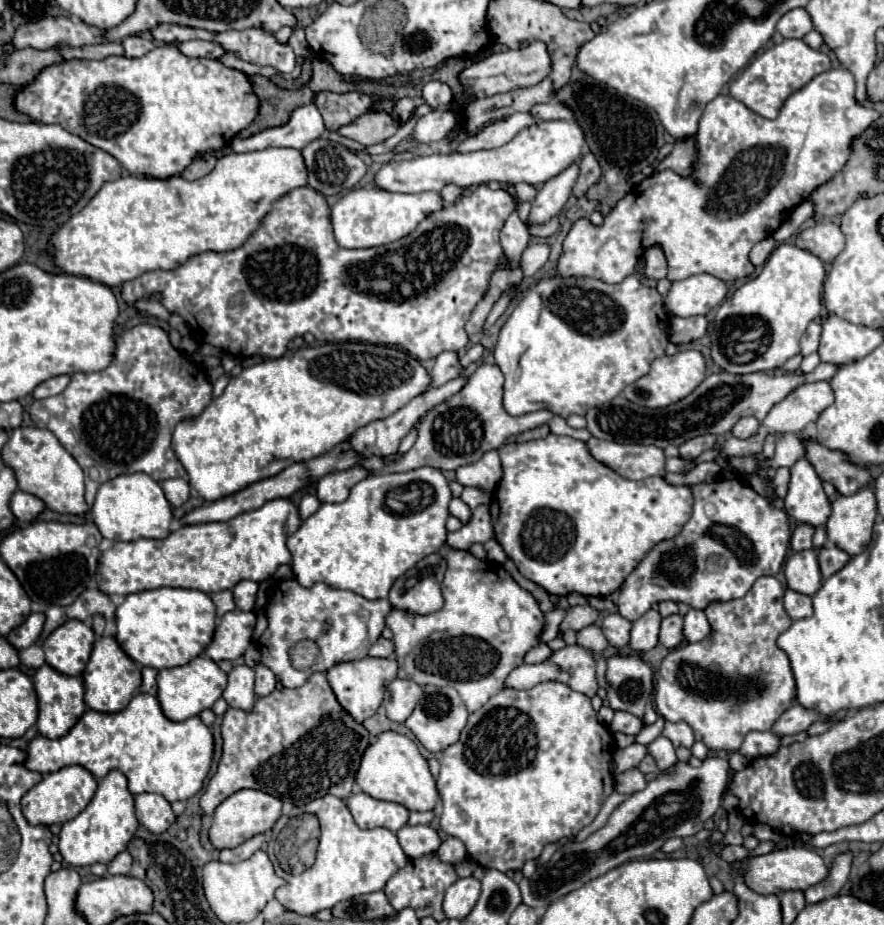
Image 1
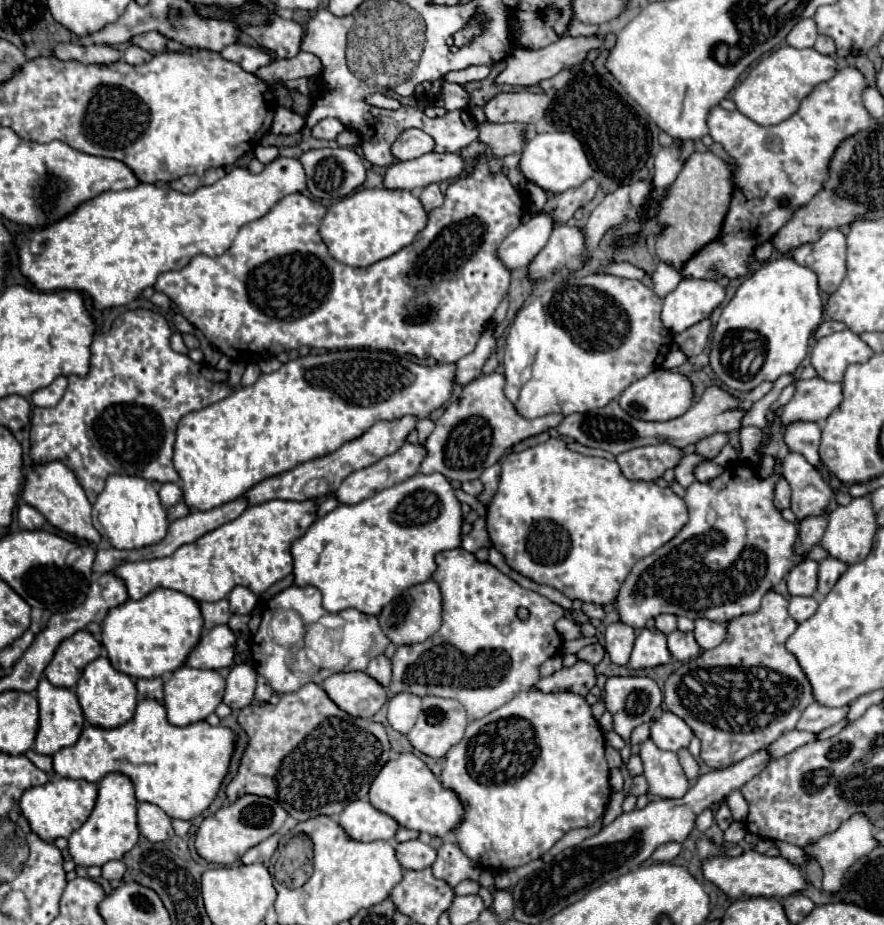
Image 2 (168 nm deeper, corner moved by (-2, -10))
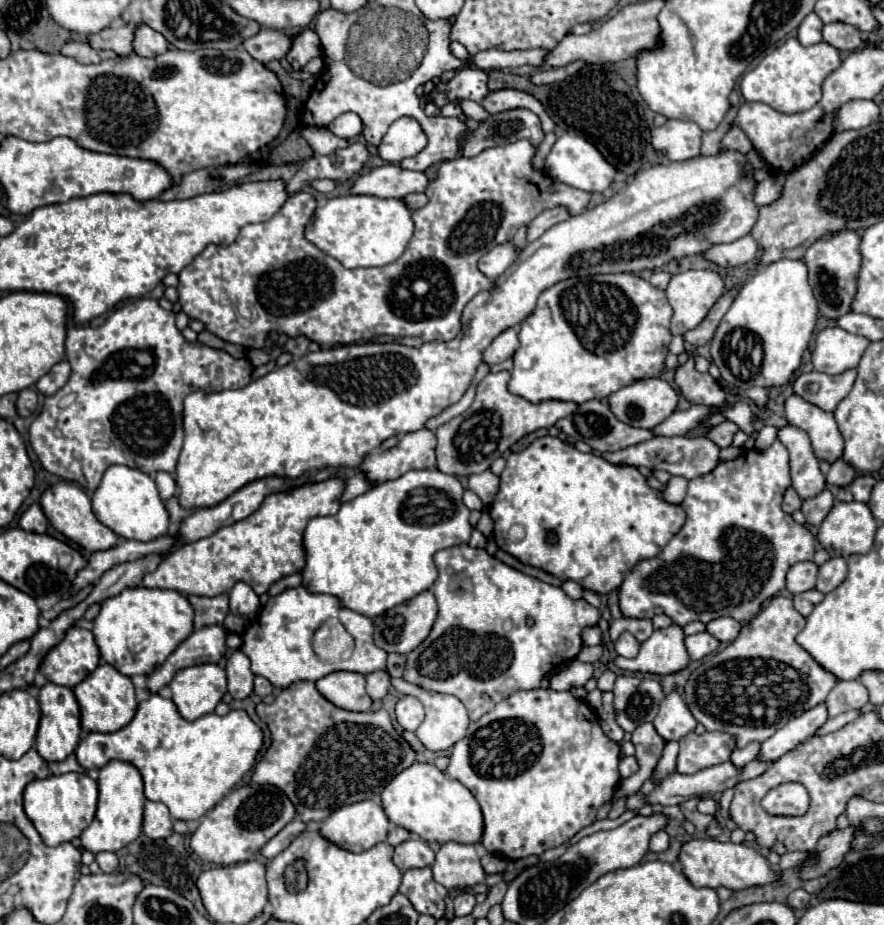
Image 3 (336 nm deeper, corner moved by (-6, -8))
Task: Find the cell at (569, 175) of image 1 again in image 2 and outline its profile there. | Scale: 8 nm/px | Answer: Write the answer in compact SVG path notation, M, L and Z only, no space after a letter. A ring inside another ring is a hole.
M539 213L529 223L519 225L499 245L497 255L501 263L509 271L527 267L531 259L541 251L541 247L545 247L551 231L553 231L553 219L549 219L549 215L545 213Z

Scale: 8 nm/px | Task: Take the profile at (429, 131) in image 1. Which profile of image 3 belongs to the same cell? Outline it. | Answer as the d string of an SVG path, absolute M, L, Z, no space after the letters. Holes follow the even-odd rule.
M413 117L397 119L379 145L379 157L389 163L401 163L407 157L415 157L425 149L427 137L421 133L421 125Z

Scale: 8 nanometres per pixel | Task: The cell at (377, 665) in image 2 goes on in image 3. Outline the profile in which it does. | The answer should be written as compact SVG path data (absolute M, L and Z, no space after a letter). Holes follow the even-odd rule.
M373 671L373 673L367 675L367 693L375 701L383 699L387 695L389 687L391 687L391 677L389 677L387 671Z

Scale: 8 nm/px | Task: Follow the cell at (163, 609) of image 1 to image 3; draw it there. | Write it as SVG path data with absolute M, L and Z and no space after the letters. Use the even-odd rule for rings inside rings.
M125 589L117 597L103 601L101 611L93 621L93 635L101 657L127 677L153 673L191 633L193 607L185 595L167 589Z

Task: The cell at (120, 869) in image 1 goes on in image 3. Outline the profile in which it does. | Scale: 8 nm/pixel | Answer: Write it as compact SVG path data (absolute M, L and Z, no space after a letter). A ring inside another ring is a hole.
M97 853L95 859L97 859L103 873L113 873L119 869L119 859L115 853Z

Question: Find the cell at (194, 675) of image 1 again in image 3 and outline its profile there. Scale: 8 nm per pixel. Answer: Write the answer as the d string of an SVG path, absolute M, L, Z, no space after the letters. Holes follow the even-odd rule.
M195 665L175 673L169 683L171 699L187 721L195 721L205 713L213 713L227 693L227 677L219 665Z

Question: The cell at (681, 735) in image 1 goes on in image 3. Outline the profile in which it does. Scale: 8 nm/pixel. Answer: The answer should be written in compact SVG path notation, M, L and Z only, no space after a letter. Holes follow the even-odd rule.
M669 693L661 703L661 709L653 725L665 741L679 741L687 733L695 731L697 721L693 719L691 711L687 709L683 697L679 693Z

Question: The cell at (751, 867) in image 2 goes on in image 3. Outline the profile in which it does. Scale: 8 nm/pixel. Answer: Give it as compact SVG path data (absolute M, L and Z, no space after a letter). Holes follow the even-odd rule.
M695 839L681 847L679 863L683 865L683 873L695 887L717 889L721 885L733 891L743 891L749 887L763 887L779 881L779 873L771 869L769 861L759 851L755 851L745 843L735 845L731 841L721 843L717 839Z

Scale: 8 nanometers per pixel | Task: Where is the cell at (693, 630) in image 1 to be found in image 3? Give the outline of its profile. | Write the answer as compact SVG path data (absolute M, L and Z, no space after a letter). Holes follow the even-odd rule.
M719 617L707 623L707 633L713 635L721 645L733 641L739 635L739 629L741 629L741 623L731 617Z

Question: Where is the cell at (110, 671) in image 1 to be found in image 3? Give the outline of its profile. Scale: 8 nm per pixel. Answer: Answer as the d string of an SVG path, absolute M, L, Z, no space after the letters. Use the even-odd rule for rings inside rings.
M101 663L85 681L73 687L73 693L77 697L77 703L81 707L81 727L85 731L99 731L99 733L111 733L121 727L125 727L135 711L137 711L137 699L135 699L135 687L129 677L121 675L113 665Z

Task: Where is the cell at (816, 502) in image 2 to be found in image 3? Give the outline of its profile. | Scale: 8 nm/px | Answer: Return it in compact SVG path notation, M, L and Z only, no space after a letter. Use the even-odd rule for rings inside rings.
M787 425L779 429L779 441L789 451L791 479L797 495L801 499L809 499L821 493L821 489L825 489L827 483L825 483L825 475L819 469L819 461L811 449L807 433L793 425Z

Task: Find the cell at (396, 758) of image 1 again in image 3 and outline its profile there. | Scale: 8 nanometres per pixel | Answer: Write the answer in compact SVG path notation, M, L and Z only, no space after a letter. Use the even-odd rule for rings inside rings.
M415 761L409 769L403 769L381 793L383 811L389 821L403 827L425 841L457 841L457 843L479 843L483 831L483 817L477 799L459 781L449 779L435 765Z

